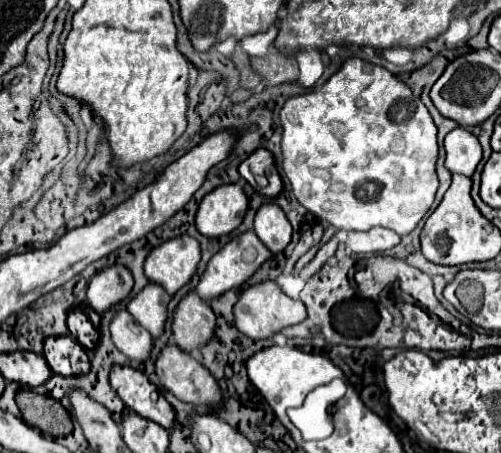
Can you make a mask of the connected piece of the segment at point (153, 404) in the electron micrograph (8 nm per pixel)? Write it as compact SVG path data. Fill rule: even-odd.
M115 366L111 370L111 386L133 412L163 426L165 430L173 428L173 406L141 370L131 366Z

